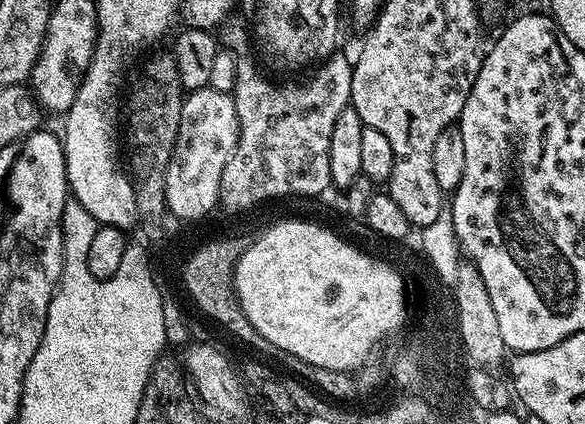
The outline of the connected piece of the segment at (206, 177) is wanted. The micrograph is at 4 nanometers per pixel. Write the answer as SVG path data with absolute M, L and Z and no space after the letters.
M210 86L200 87L196 91L187 92L182 105L181 124L178 125L177 141L173 147L169 167L166 169L167 210L173 211L181 221L200 219L208 215L220 202L220 186L222 173L226 163L230 161L239 139L239 115L231 94L219 92Z

